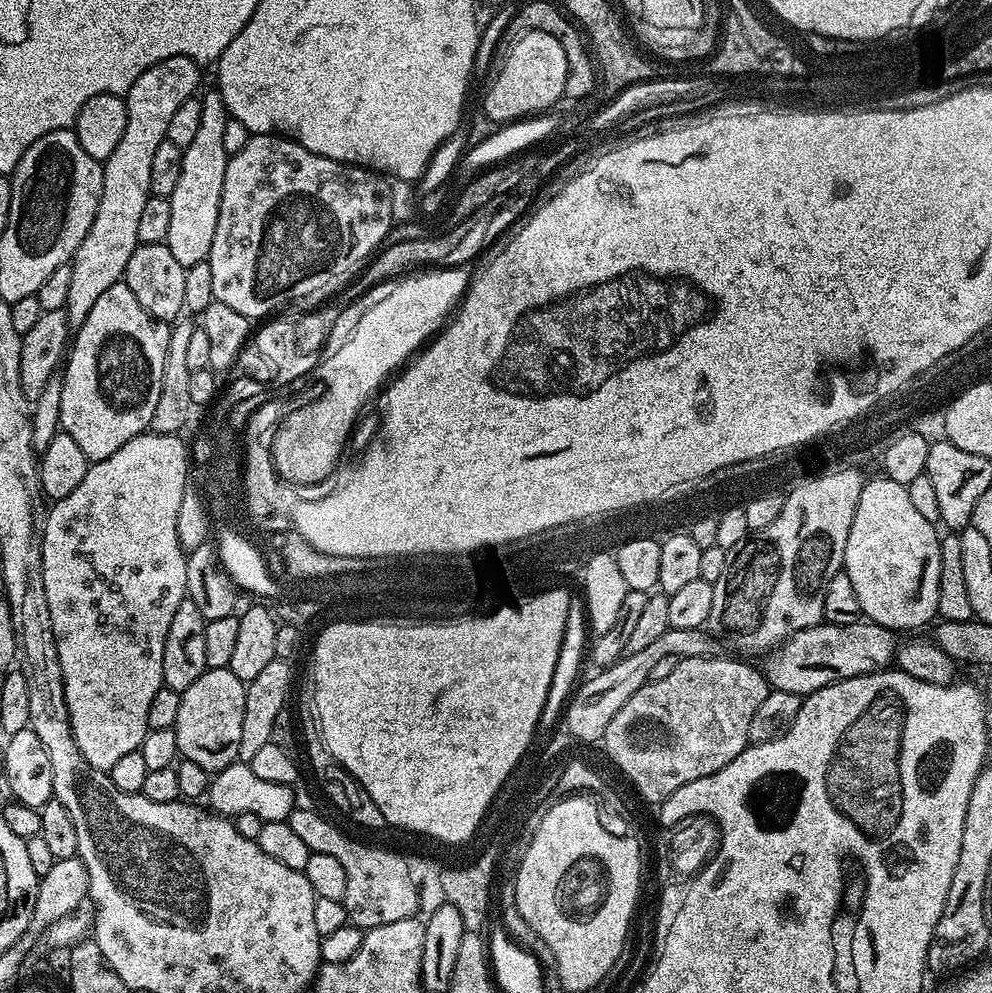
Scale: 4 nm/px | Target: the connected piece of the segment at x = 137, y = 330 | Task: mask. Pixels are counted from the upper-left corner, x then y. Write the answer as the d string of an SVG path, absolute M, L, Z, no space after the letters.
M123 282L110 286L110 290L105 290L98 297L98 302L94 302L94 306L90 306L90 314L86 314L86 322L82 322L82 326L75 329L74 339L71 341L66 353L66 363L62 368L60 427L66 434L70 434L70 438L74 438L74 442L78 442L78 447L82 449L82 454L86 454L89 462L110 458L110 454L114 454L114 450L126 446L126 442L130 442L130 438L149 431L154 418L154 410L158 407L158 394L162 394L162 369L166 366L166 350L168 349L171 333L171 327L165 321L155 320L149 312L142 310L138 298L134 298L134 290L130 290L130 286Z

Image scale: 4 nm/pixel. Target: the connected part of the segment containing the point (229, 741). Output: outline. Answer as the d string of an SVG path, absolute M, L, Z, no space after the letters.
M210 668L198 682L180 693L176 737L178 753L183 759L198 762L208 773L215 774L238 757L242 738L242 710L246 710L245 681L228 668Z

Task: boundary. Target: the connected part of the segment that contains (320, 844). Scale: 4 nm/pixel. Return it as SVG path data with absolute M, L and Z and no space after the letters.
M293 807L287 819L290 830L294 830L306 842L311 852L330 854L338 858L346 872L346 894L343 902L348 918L362 929L386 926L386 922L402 922L402 918L416 916L421 911L418 890L410 882L407 862L403 855L388 848L371 848L360 840L351 840L339 832L328 820L323 820L312 808Z

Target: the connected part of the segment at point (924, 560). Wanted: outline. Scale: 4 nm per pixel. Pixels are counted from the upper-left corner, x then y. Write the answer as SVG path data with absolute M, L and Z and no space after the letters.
M887 478L879 479L869 479L858 499L849 538L846 539L842 571L854 585L861 613L871 623L903 634L907 628L931 625L937 619L941 537L936 534L937 525L926 522L926 518L922 518L921 512L912 505L905 485Z

